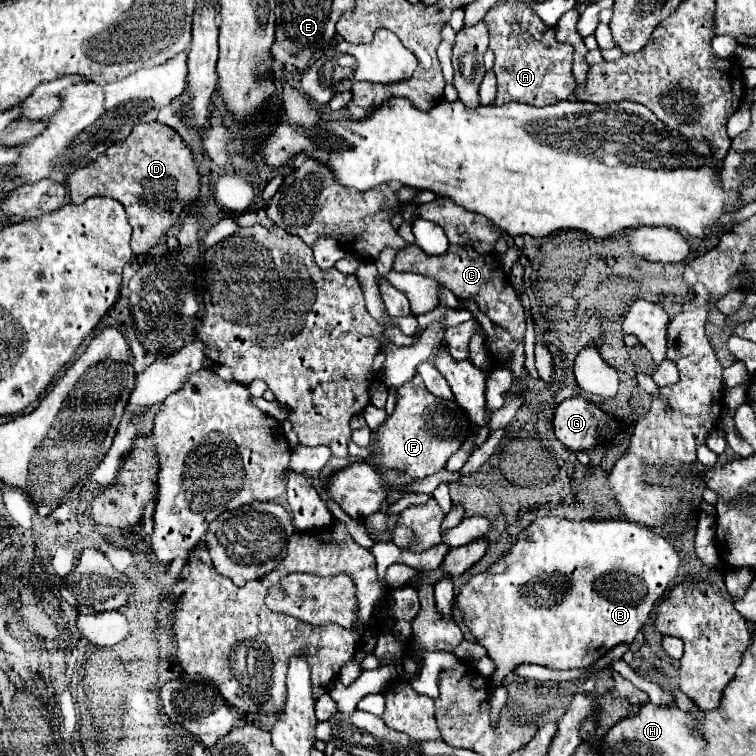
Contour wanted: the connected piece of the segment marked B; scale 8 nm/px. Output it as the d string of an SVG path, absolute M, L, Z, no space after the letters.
M538 518L518 536L516 544L512 546L512 550L504 558L500 558L496 564L492 564L486 570L486 574L474 576L462 588L458 602L464 610L466 626L472 630L476 640L488 650L488 656L496 664L494 682L500 684L504 680L504 676L514 672L520 664L540 664L540 666L554 668L554 670L586 668L592 662L596 662L598 658L602 658L610 648L614 648L622 642L630 644L636 638L636 634L640 632L640 628L644 626L644 622L648 620L654 604L664 596L664 592L670 588L670 584L678 576L682 562L684 562L682 552L676 546L672 546L666 538L654 534L646 526L640 526L640 524L634 524L634 522L628 522L628 520L580 520L580 522L572 522L572 520L566 520L566 518Z

